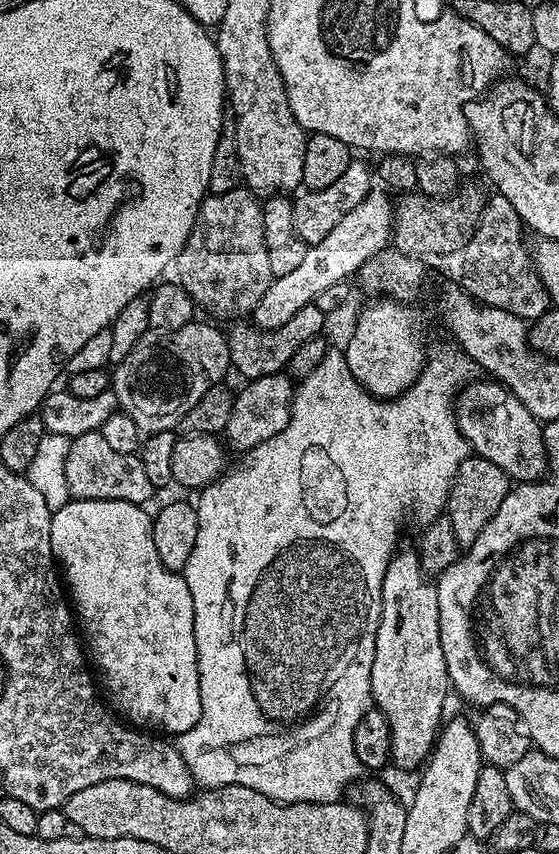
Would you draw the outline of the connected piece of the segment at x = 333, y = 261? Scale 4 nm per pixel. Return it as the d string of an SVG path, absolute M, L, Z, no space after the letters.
M372 189L321 242L308 248L305 260L297 269L275 277L252 313L253 325L261 331L284 326L302 307L315 303L317 296L327 287L345 283L350 279L348 277L359 273L365 262L385 251L391 245L395 229L395 205L389 197L391 195L385 189Z

